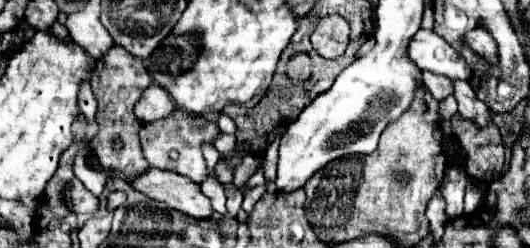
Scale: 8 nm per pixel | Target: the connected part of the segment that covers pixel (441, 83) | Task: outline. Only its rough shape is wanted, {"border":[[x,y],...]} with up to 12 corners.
{"border":[[423,74],[423,84],[439,102],[453,94],[453,80]]}

